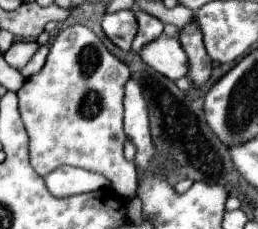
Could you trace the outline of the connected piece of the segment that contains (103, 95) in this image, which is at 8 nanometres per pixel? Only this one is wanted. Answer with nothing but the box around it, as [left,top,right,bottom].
[17,25,137,201]

